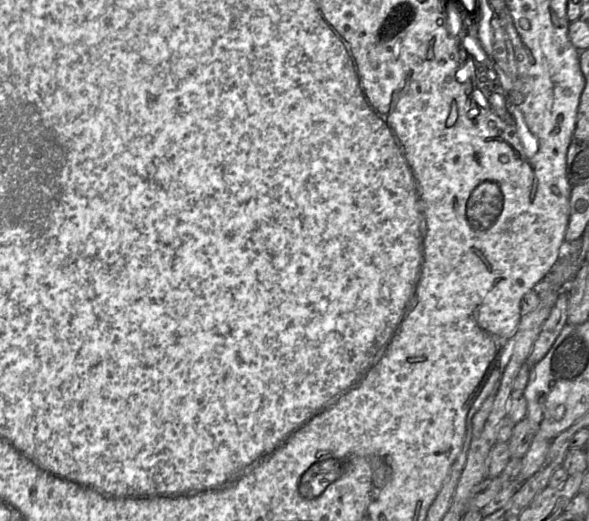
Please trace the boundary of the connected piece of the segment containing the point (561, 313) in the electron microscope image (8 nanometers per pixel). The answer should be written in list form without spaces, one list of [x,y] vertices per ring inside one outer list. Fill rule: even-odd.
[[[563,289],[559,292],[550,315],[544,321],[531,353],[526,360],[529,367],[534,366],[547,354],[563,327],[567,324],[568,303],[568,291]]]

